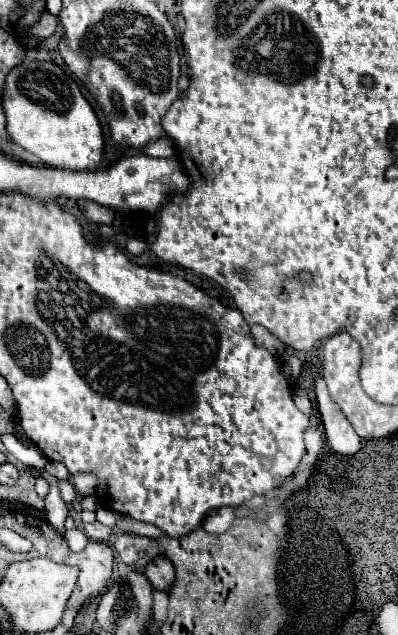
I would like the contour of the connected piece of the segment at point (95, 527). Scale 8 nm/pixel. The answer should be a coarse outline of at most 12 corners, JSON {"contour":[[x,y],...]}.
{"contour":[[101,522],[85,524],[85,534],[95,542],[107,542],[113,530]]}

